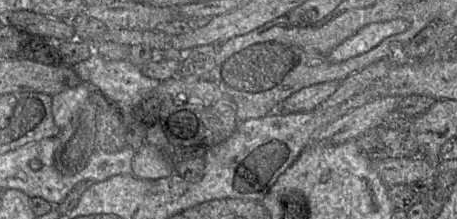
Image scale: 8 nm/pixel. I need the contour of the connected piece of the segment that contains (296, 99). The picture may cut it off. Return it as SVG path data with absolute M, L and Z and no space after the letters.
M333 80L303 88L285 99L279 110L287 113L310 112L334 94L341 82Z

